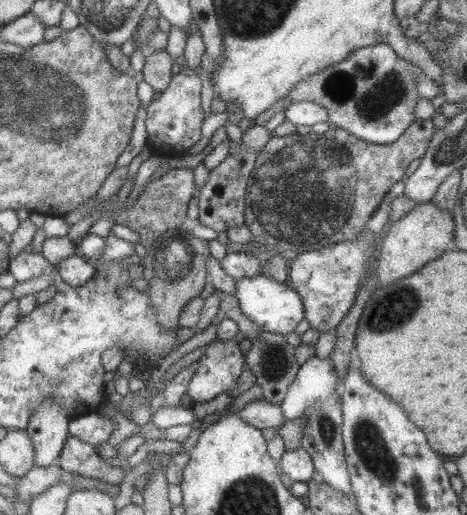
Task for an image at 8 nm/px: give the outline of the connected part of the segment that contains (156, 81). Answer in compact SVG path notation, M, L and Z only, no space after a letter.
M155 50L145 55L142 67L143 81L147 83L153 91L161 93L169 85L171 75L172 57L163 50Z

